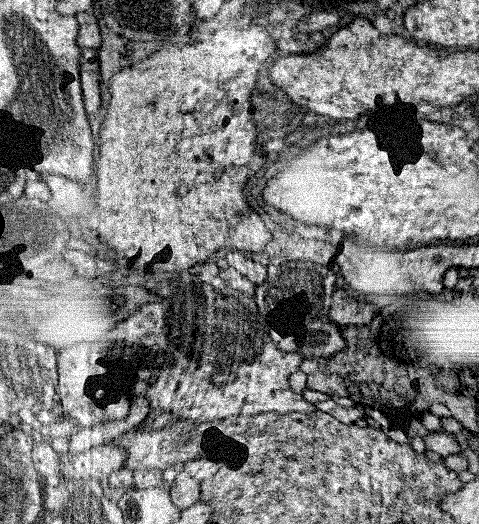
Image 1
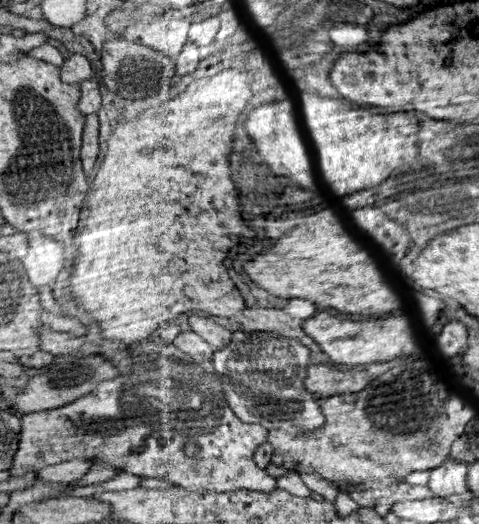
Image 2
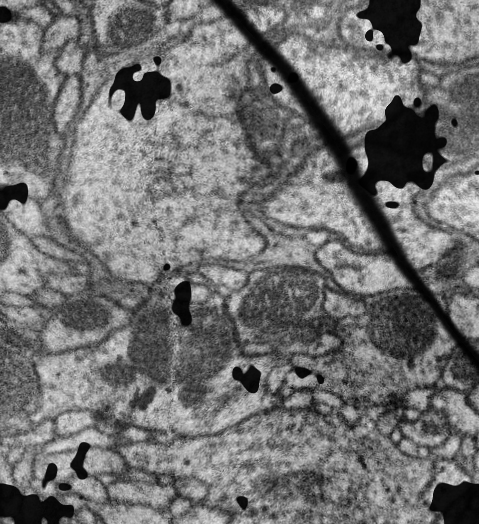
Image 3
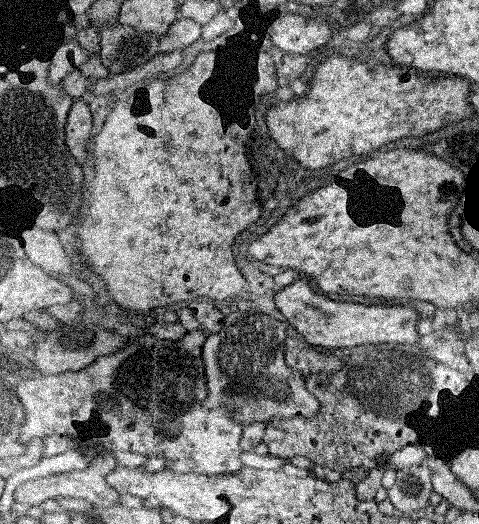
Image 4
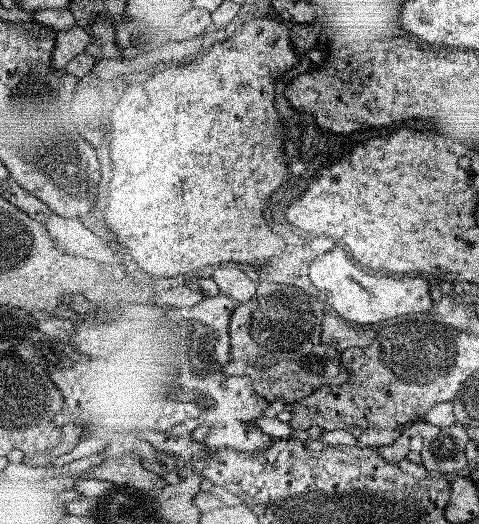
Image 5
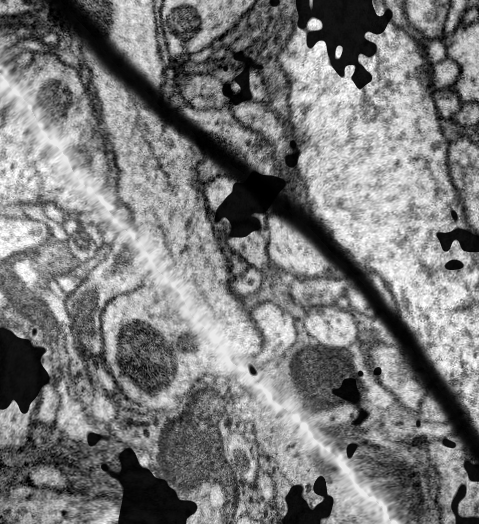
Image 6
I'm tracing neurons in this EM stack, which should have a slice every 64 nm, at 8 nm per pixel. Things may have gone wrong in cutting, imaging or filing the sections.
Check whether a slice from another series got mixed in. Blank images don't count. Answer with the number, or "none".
6

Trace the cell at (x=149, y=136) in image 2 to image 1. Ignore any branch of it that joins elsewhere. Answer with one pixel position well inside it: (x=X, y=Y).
(x=165, y=192)

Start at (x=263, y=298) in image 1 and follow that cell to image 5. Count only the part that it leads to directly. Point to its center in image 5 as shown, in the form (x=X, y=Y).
(x=276, y=340)

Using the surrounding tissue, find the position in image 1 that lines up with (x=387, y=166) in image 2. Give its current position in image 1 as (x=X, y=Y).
(x=467, y=94)

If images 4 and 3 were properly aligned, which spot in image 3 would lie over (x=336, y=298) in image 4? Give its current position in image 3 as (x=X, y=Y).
(x=365, y=252)

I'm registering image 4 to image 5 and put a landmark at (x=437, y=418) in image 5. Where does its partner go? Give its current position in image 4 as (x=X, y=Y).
(x=409, y=456)

